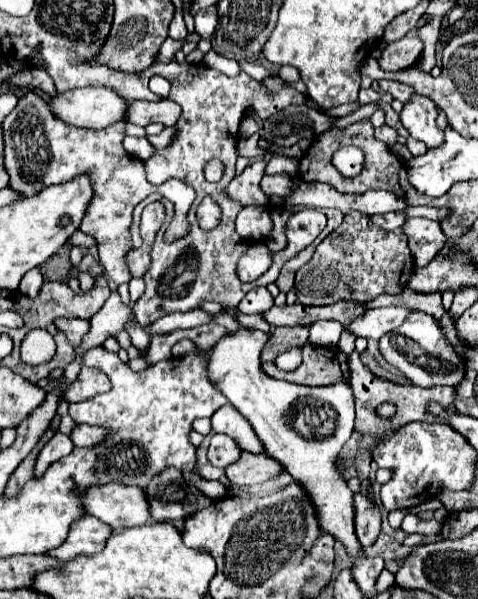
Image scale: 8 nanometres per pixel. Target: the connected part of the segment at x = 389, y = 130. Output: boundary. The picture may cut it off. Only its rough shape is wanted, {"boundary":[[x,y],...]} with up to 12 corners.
{"boundary":[[390,125],[374,129],[374,137],[388,147],[398,141],[398,131]]}

